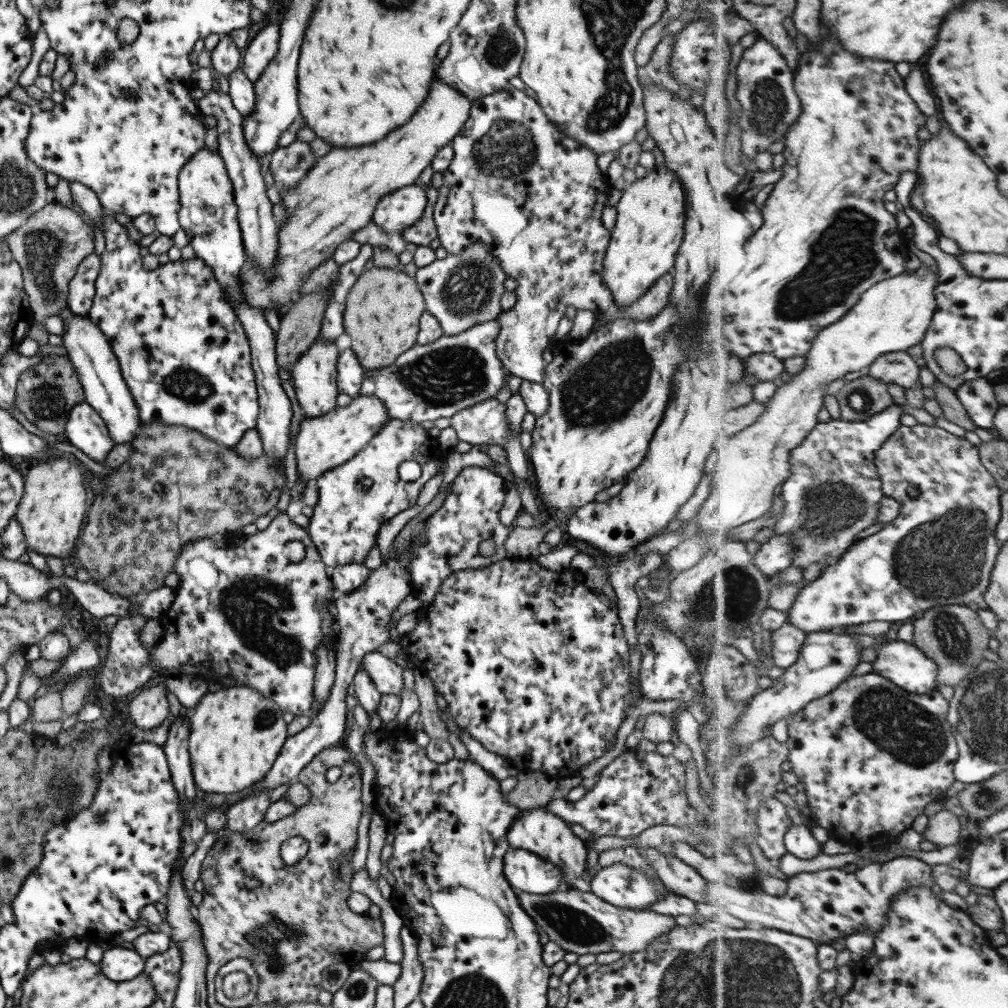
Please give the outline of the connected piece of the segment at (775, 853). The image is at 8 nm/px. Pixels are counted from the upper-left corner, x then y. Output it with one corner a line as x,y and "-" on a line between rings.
774,798
762,803
756,819
760,828
756,851
776,862
788,852
786,834
794,827
793,820
789,818
785,804

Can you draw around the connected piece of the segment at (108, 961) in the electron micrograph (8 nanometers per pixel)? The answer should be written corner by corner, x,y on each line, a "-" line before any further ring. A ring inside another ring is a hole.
121,947
105,950
101,962
97,964
101,969
101,975
114,982
125,982
139,976
145,968
144,960
133,950

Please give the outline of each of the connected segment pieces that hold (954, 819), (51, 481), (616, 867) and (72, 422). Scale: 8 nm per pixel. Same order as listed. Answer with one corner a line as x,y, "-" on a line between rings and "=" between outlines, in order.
941,810
930,818
929,828
924,834
925,840
939,847
957,843
961,838
961,817
953,812
=
49,457
45,462
34,465
25,474
23,496
14,512
27,549
39,554
65,558
72,554
73,547
81,534
86,516
87,494
85,480
77,465
63,460
63,457
=
623,863
603,865
591,877
589,886
601,900
625,909
645,910
669,893
660,893
643,871
=
85,401
78,402
68,412
63,433
69,444
98,464
105,462
104,456
115,446
103,419

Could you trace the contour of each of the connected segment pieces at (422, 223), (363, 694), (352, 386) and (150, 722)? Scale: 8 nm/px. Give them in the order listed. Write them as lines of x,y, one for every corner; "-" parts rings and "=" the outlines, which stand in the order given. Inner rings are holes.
422,184
426,196
426,203
421,216
411,223
411,226
401,230
400,235
405,242
416,246
428,246
436,239
436,228
432,219
432,208
437,198
436,188
431,184
=
359,668
354,674
352,683
355,700
367,713
370,730
375,731
379,729
384,724
377,716
376,708
382,694
373,686
371,679
362,668
=
339,350
336,362
336,389
338,394
356,397
365,375
351,350
=
151,682
136,691
128,704
134,726
145,730
155,728
169,714
167,693
163,683

